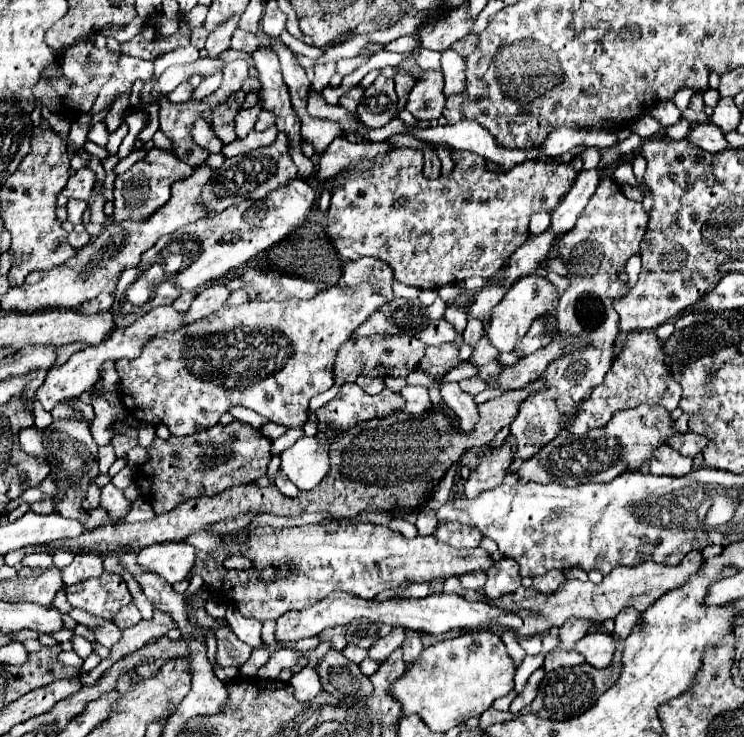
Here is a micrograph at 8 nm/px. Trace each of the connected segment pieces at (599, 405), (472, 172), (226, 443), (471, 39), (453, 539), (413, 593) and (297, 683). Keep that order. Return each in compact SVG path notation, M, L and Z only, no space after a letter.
M632 331L626 335L620 353L616 355L610 371L604 377L602 385L592 389L592 395L586 397L578 409L574 411L572 419L564 423L564 429L574 435L586 435L592 429L598 429L610 421L614 411L634 409L642 403L660 405L666 411L674 411L678 407L682 389L674 379L670 367L664 363L664 341L660 341L654 331Z
M408 149L408 155L390 153L376 159L376 163L364 171L352 171L344 177L342 173L336 175L328 209L328 237L336 251L346 261L356 261L366 255L382 259L394 269L396 281L416 289L440 289L446 283L458 283L474 275L490 279L510 257L510 251L526 243L530 215L540 209L554 211L578 175L570 163L556 159L526 161L504 173L488 171L486 159L470 151L454 151L452 161L454 169L450 177L440 175L438 179L426 179L422 175L422 151Z
M232 421L228 425L216 423L214 427L208 427L206 431L198 431L194 435L186 435L186 437L170 435L170 439L166 439L166 441L156 437L152 441L152 445L148 447L148 461L134 469L134 481L136 481L142 497L146 497L152 503L156 513L168 513L170 509L178 507L186 499L204 497L204 495L212 497L232 485L254 483L256 479L260 479L266 473L270 457L272 457L270 455L270 439L264 437L260 429L254 429L240 421Z
M466 35L464 39L456 41L456 43L452 45L452 49L458 51L462 57L466 57L466 55L470 55L470 51L474 51L476 45L478 45L478 35Z
M442 521L438 523L434 531L436 539L442 543L448 543L454 549L468 549L468 547L478 547L482 533L476 527L458 523L458 521Z
M419 583L409 586L401 596L397 599L405 598L422 598L426 597L429 594L429 584L428 583Z
M304 667L300 673L292 675L290 685L294 687L294 697L296 697L298 701L302 701L302 703L312 701L312 699L322 691L318 673L316 673L312 667Z

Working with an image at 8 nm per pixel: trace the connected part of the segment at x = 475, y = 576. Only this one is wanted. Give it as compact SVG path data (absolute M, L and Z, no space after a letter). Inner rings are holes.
M476 571L476 573L466 573L462 577L458 577L462 587L466 589L482 589L486 583L486 573L484 571Z

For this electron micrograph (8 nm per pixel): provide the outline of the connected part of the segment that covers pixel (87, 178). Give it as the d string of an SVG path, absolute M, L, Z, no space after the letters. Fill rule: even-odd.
M82 167L80 171L76 171L74 177L70 177L68 185L64 187L64 195L72 197L72 199L80 199L80 201L88 201L90 193L94 187L94 173L88 167Z

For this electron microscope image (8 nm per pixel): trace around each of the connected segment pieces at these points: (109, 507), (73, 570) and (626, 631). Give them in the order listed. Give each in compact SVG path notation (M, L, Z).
M112 483L102 487L102 497L100 497L100 505L106 507L106 511L110 511L110 515L118 515L120 519L126 517L126 513L130 511L130 501L124 497L122 489L114 487Z
M80 553L74 557L74 561L64 569L64 583L74 585L82 579L100 577L104 573L102 557L96 553Z
M624 609L616 617L616 629L614 629L614 633L618 633L622 639L626 639L640 621L642 621L642 613L640 611L636 611L636 609Z

